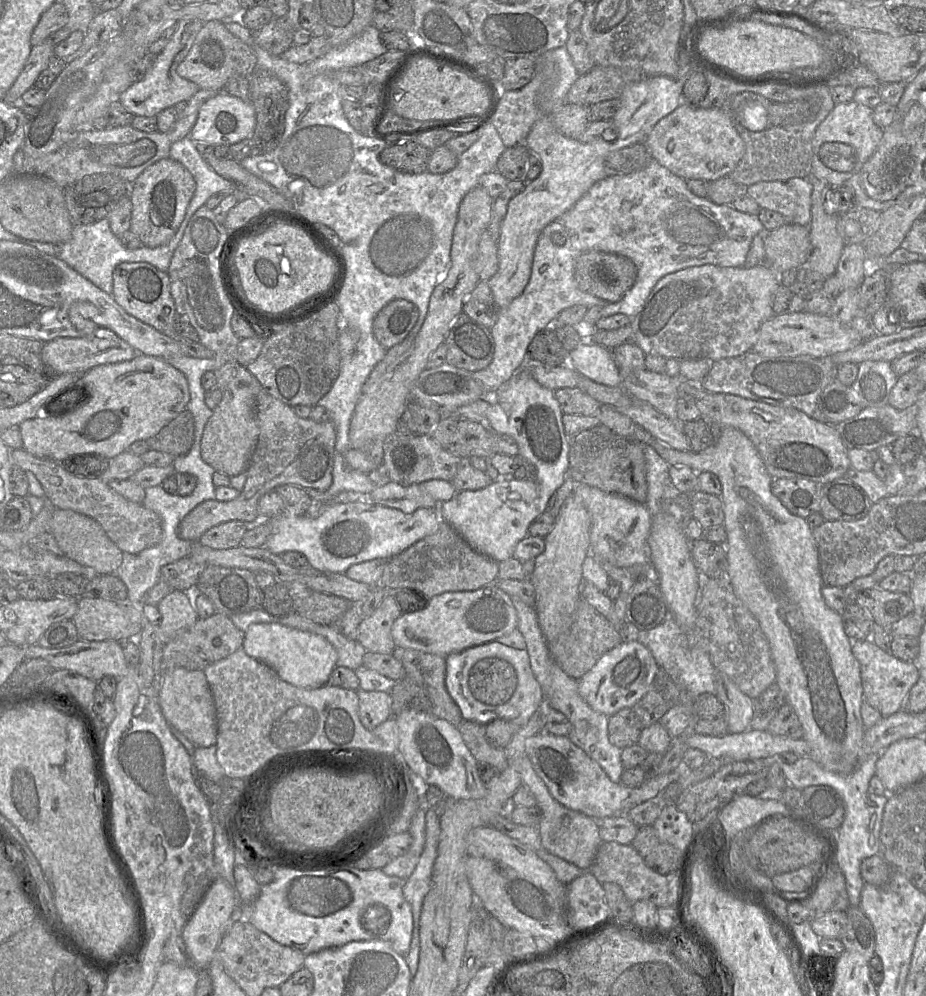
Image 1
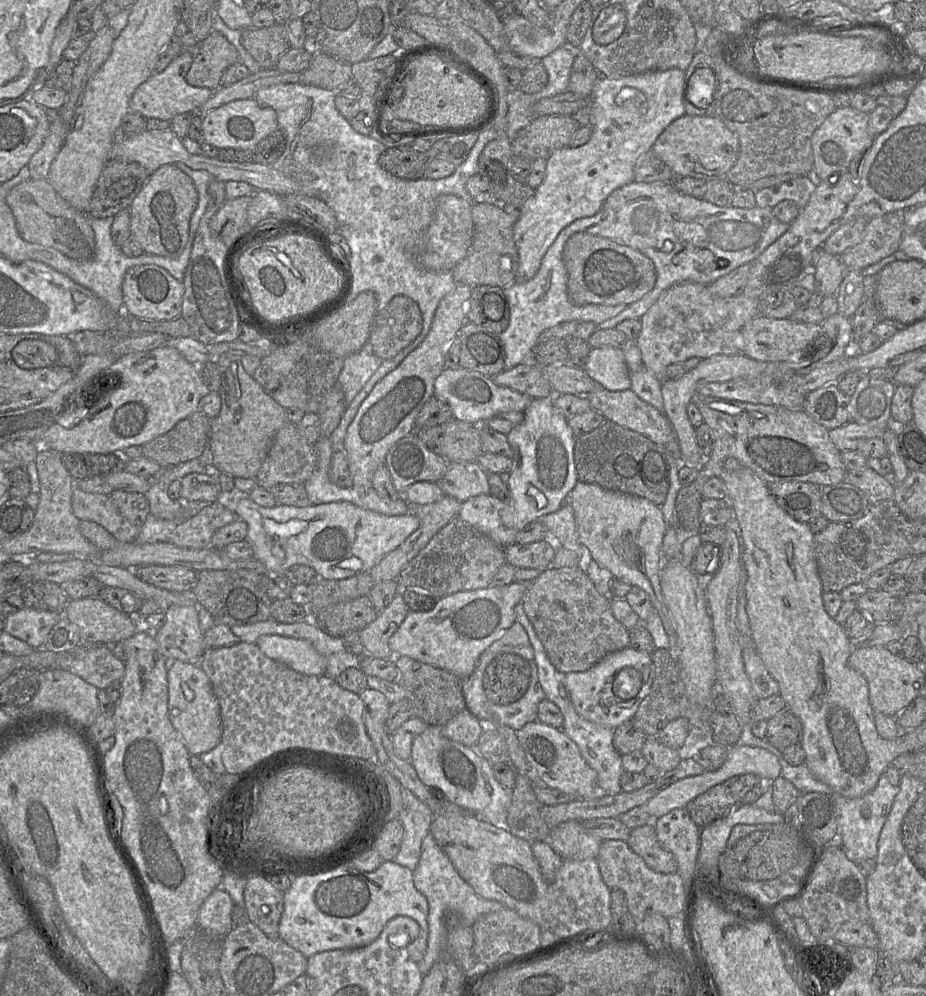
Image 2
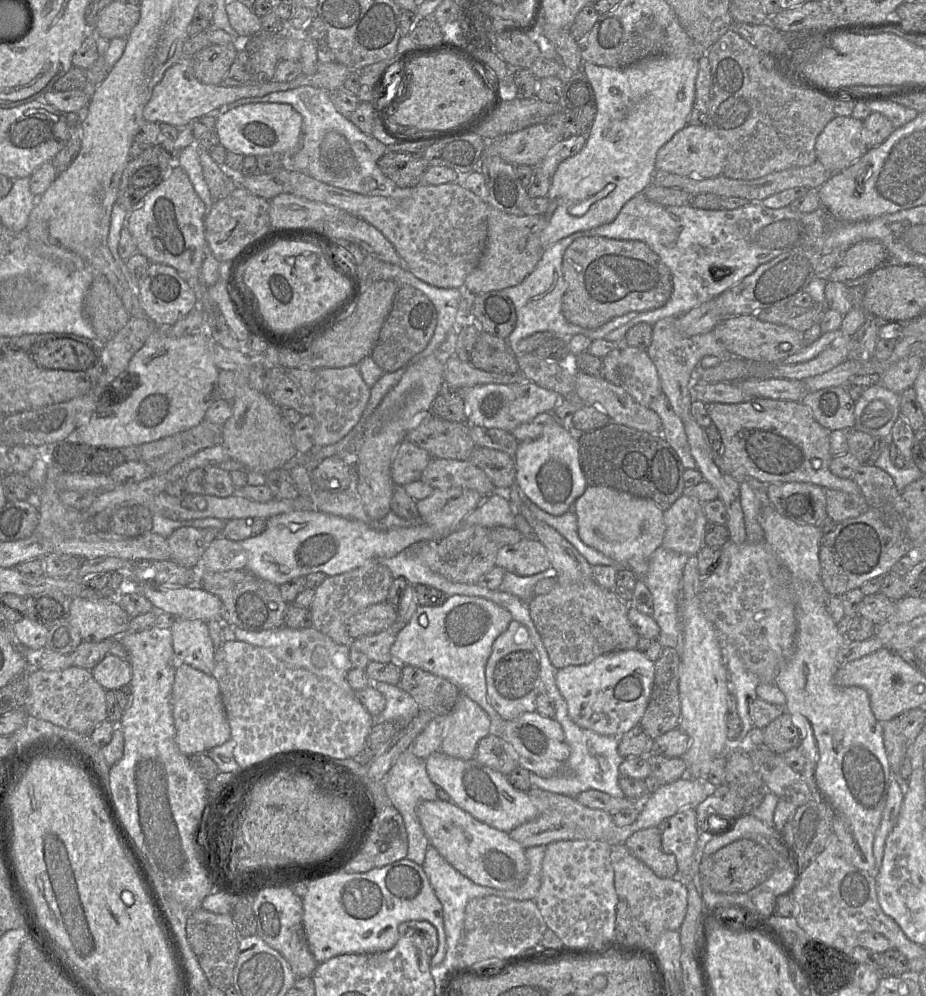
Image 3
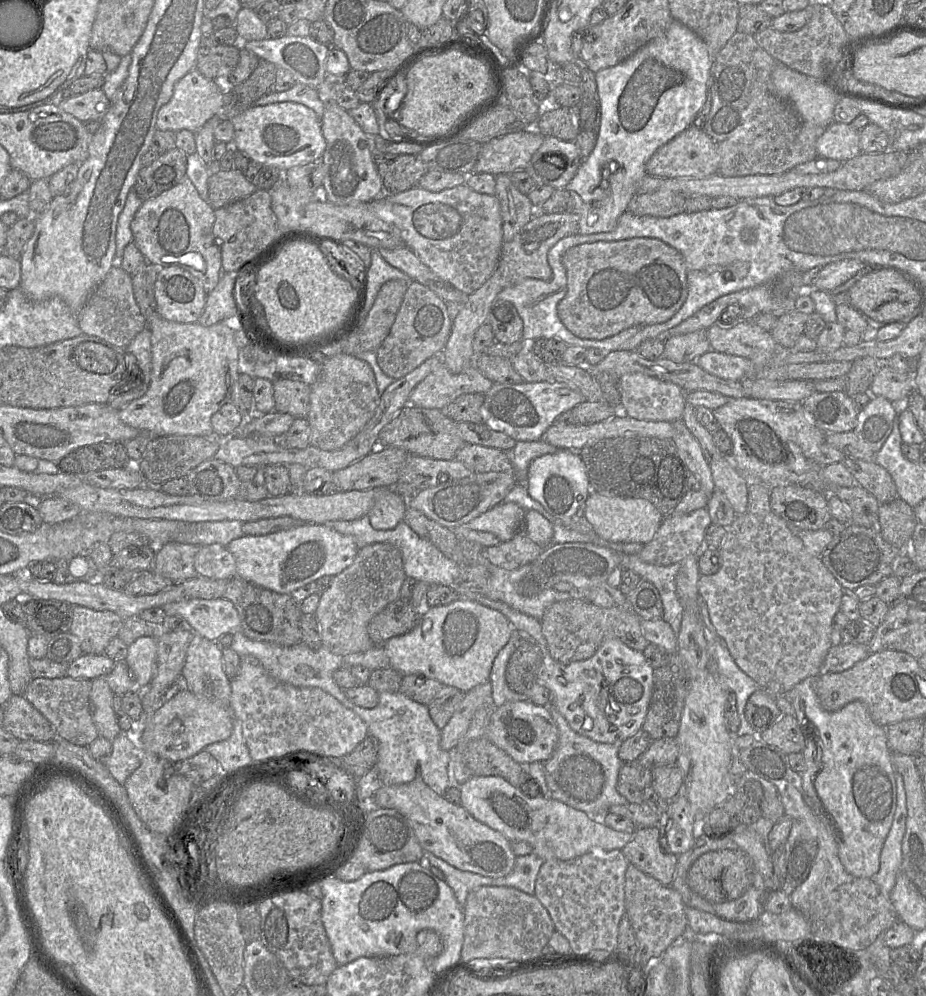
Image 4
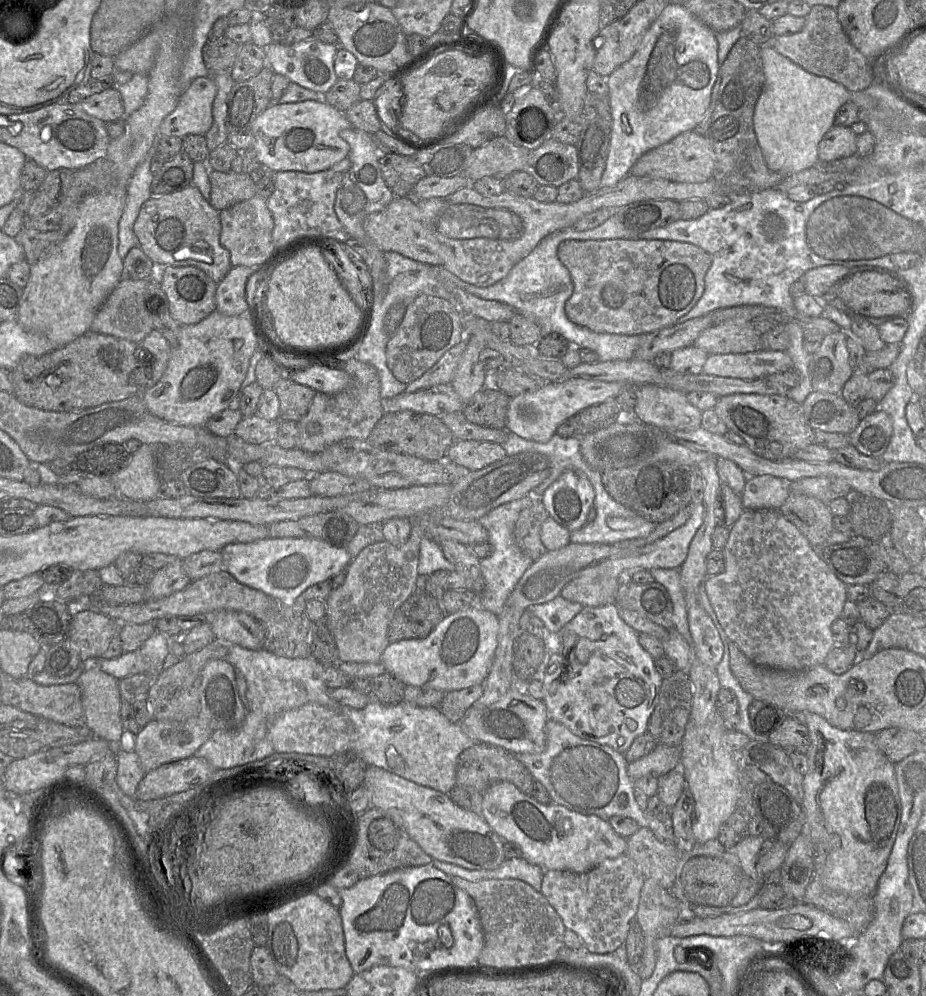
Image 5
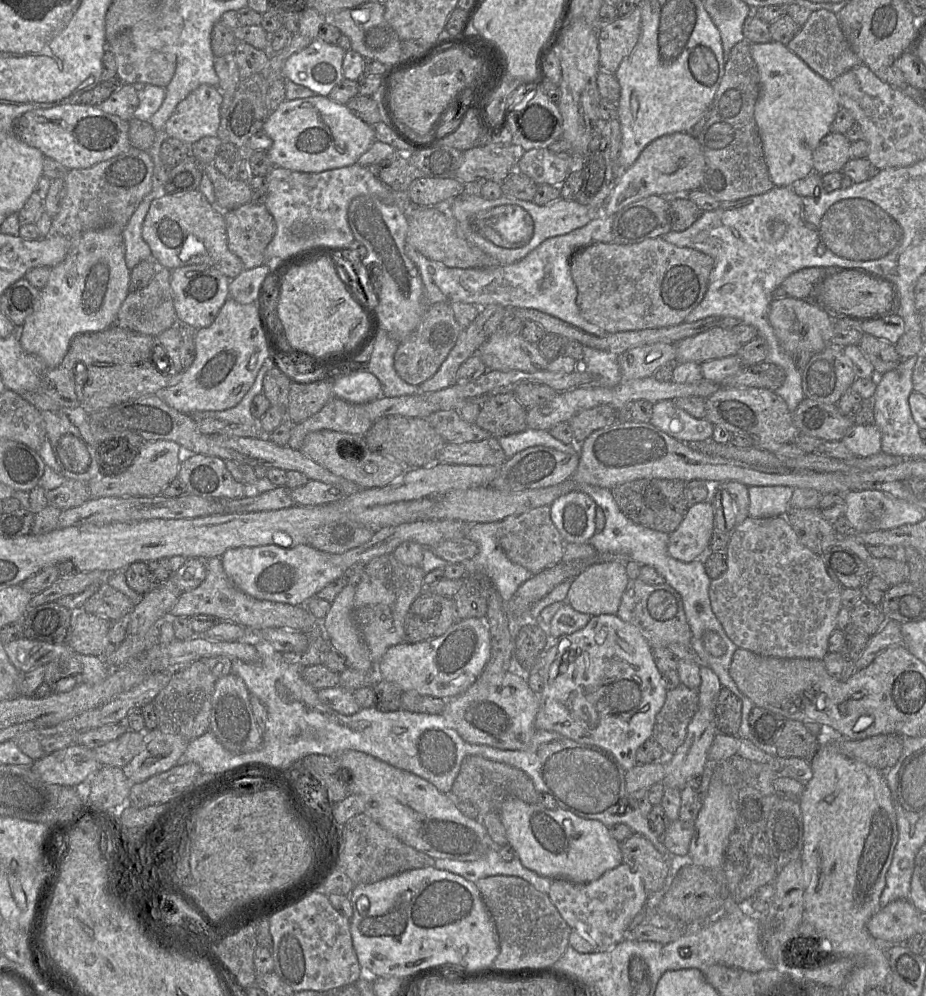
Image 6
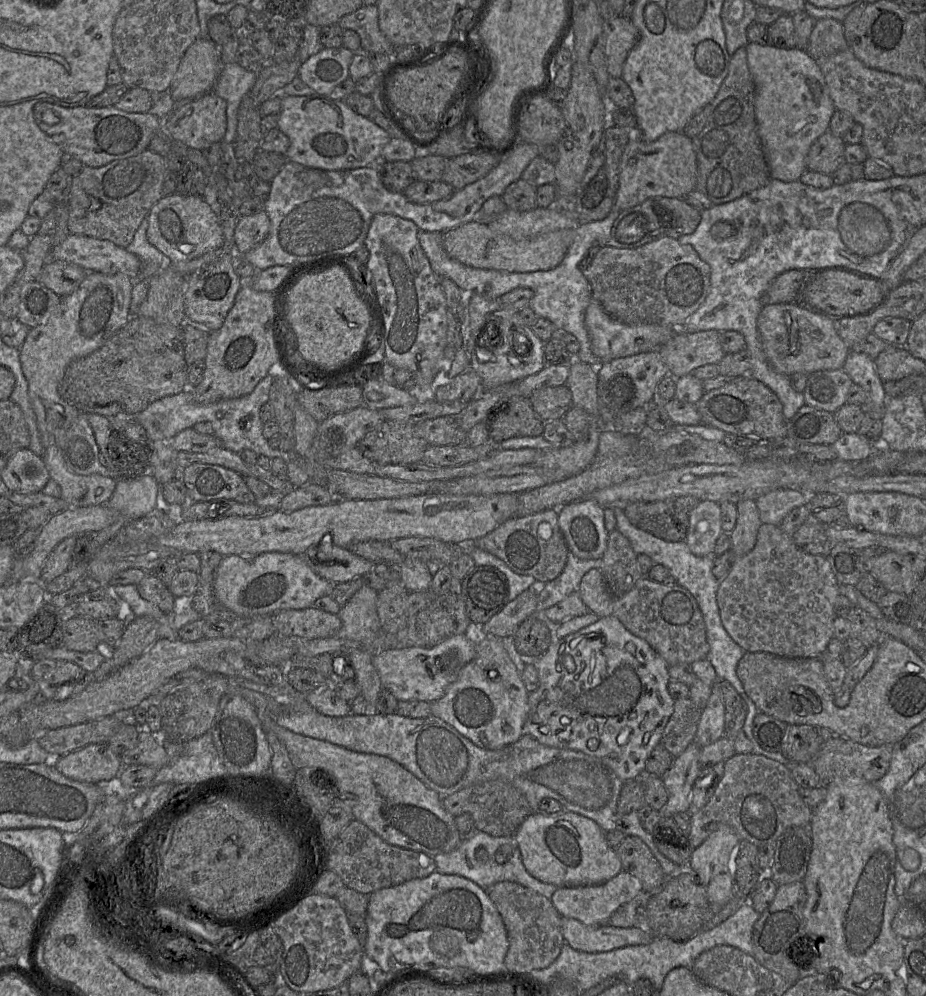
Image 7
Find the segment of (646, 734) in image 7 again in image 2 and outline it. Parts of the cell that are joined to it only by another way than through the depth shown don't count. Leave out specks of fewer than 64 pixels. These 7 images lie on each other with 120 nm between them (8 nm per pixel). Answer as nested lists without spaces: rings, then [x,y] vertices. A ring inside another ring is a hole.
[[[630,646],[612,652],[583,672],[565,674],[565,685],[576,712],[584,719],[615,729],[631,720],[654,680],[651,653]]]

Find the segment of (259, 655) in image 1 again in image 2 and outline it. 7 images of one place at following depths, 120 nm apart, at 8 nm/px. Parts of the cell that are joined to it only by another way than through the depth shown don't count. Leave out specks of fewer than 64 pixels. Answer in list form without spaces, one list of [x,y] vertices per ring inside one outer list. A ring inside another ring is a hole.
[[[264,635],[257,640],[256,645],[267,657],[295,672],[303,675],[324,675],[326,659],[307,640]]]

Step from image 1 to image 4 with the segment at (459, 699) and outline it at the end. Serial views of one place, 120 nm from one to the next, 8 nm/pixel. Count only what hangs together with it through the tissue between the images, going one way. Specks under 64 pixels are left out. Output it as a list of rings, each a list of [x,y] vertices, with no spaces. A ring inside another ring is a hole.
[[[514,630],[492,665],[489,682],[492,687],[493,707],[497,708],[508,702],[528,701],[530,690],[538,683],[542,660],[543,654],[539,644],[534,639]]]

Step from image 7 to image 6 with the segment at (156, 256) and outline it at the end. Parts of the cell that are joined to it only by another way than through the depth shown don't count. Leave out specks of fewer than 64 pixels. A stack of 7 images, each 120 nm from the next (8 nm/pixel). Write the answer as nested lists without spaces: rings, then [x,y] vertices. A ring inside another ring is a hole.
[[[156,185],[152,191],[142,200],[128,223],[122,229],[124,241],[124,258],[129,270],[144,260],[153,260],[149,245],[142,237],[142,226],[149,210],[151,201],[161,195],[166,195],[163,186]]]

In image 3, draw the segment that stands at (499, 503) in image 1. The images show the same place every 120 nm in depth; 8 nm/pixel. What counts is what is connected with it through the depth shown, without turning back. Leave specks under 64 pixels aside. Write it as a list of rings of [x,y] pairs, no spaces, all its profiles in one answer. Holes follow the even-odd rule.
[[[559,420],[544,425],[539,438],[519,442],[514,461],[516,484],[543,511],[560,516],[571,509],[588,484],[579,462],[577,434]]]

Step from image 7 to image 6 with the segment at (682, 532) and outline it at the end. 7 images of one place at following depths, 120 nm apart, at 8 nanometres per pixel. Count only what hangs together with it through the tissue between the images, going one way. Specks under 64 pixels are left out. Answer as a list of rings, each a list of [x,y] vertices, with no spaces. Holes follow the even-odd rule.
[[[638,479],[623,483],[610,491],[622,513],[636,524],[671,534],[682,522],[688,509],[685,482],[668,479]]]

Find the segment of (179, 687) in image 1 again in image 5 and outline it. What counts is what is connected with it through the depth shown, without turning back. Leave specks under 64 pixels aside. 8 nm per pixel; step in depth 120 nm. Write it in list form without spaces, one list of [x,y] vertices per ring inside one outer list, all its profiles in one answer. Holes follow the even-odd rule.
[[[198,715],[184,721],[152,719],[144,727],[141,727],[135,736],[134,751],[146,773],[163,764],[194,756],[194,753],[210,738],[212,732],[206,720]]]

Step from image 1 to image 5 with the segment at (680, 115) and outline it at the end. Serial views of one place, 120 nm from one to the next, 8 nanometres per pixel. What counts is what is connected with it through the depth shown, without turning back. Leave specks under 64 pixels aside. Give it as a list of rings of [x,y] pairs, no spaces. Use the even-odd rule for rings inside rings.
[[[687,131],[644,153],[634,163],[629,174],[672,182],[702,183],[712,179],[714,168],[714,152],[705,135],[700,135],[695,131]]]

